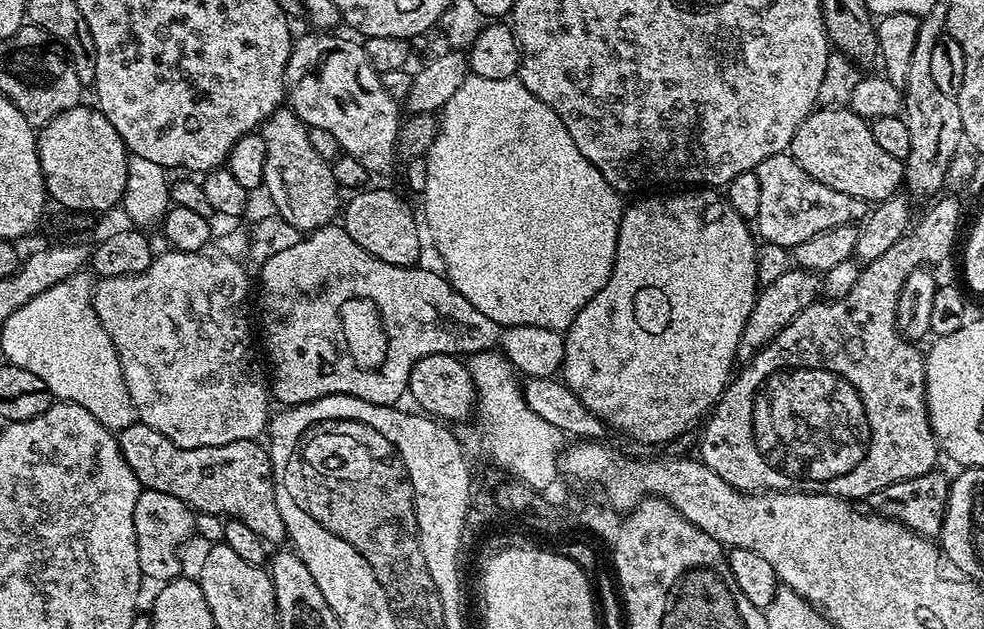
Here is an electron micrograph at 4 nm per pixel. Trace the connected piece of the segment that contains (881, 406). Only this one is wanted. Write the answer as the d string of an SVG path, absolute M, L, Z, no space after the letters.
M952 196L939 200L935 201L937 204L920 221L917 219L909 227L902 238L898 238L898 242L894 242L894 246L890 246L890 250L886 250L886 254L882 254L882 258L874 258L874 262L861 267L857 284L845 297L837 300L824 298L806 306L766 348L756 353L752 360L735 373L734 379L724 389L720 399L707 413L703 421L704 429L699 429L698 432L698 459L706 466L710 466L710 470L714 470L714 474L718 474L722 482L728 482L740 492L788 491L783 479L775 476L770 468L764 467L760 456L756 455L756 448L752 445L751 433L748 429L748 408L752 395L763 380L774 372L789 368L817 368L838 374L846 382L850 382L854 390L858 390L858 398L862 398L864 409L868 412L870 438L866 454L862 462L854 470L850 470L850 474L844 474L842 478L828 484L826 489L828 495L860 502L886 486L894 486L894 482L906 482L908 478L918 478L919 475L924 475L937 467L936 459L941 459L942 453L928 421L928 403L924 397L924 383L928 377L926 356L923 351L919 352L916 349L919 347L913 341L905 340L901 336L896 328L896 311L898 294L902 294L902 286L906 278L910 278L912 271L942 263L956 244L956 231L960 228L960 204Z

